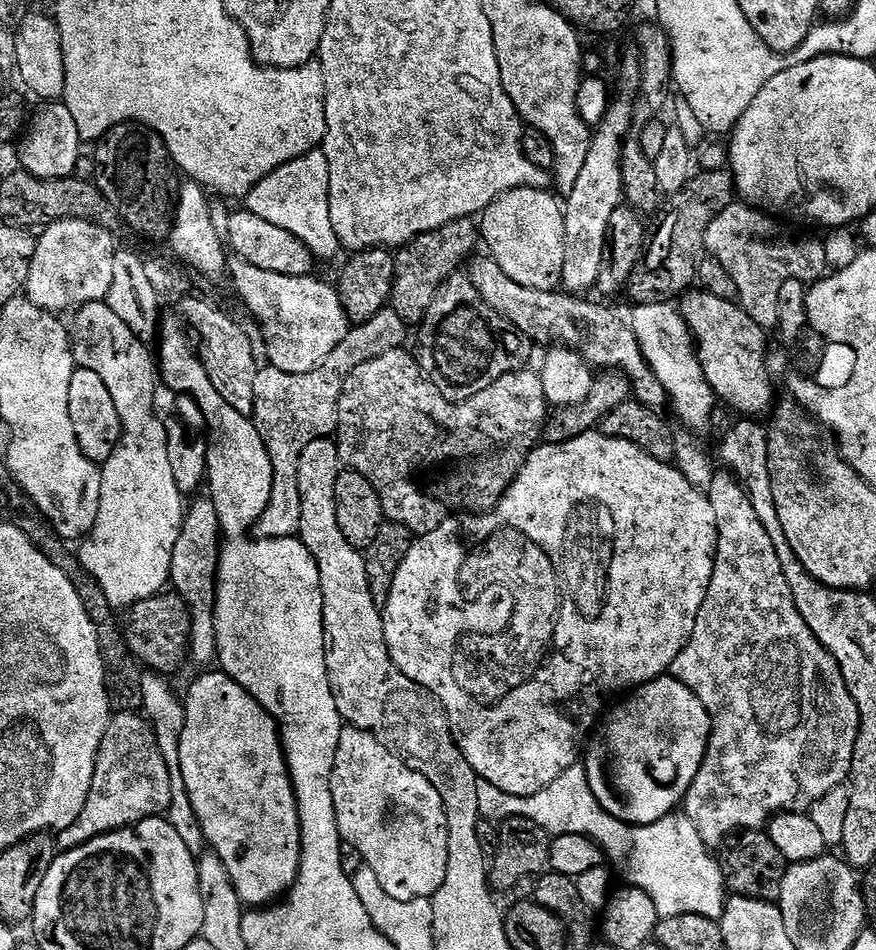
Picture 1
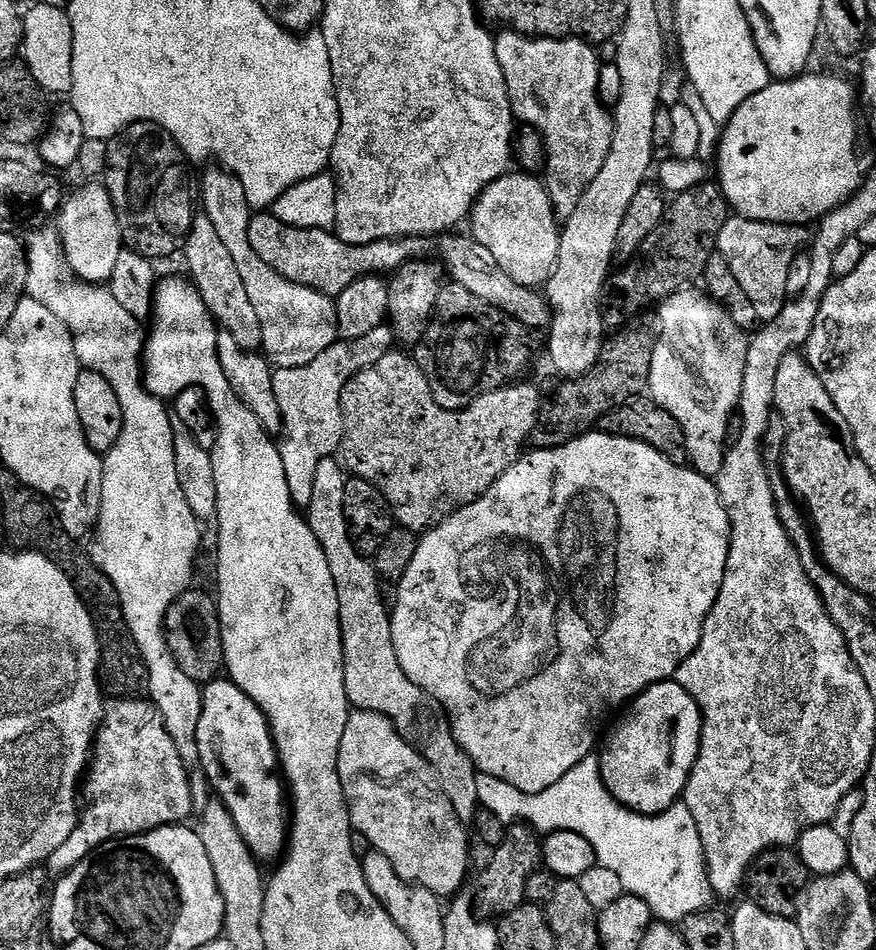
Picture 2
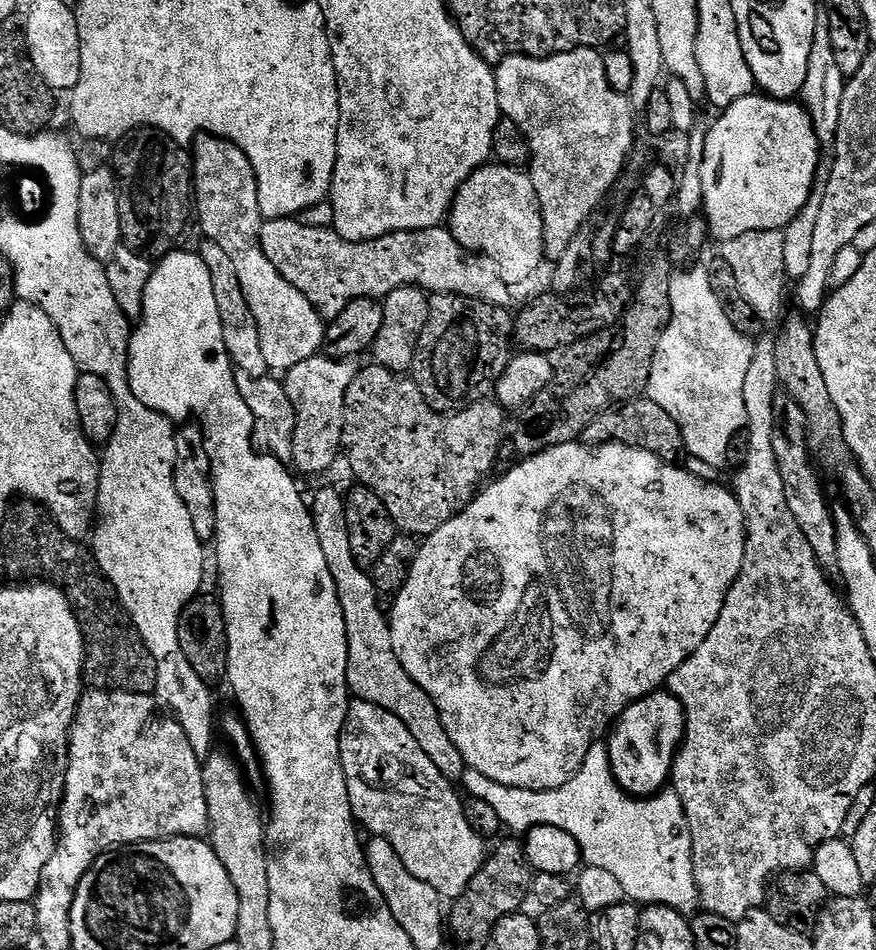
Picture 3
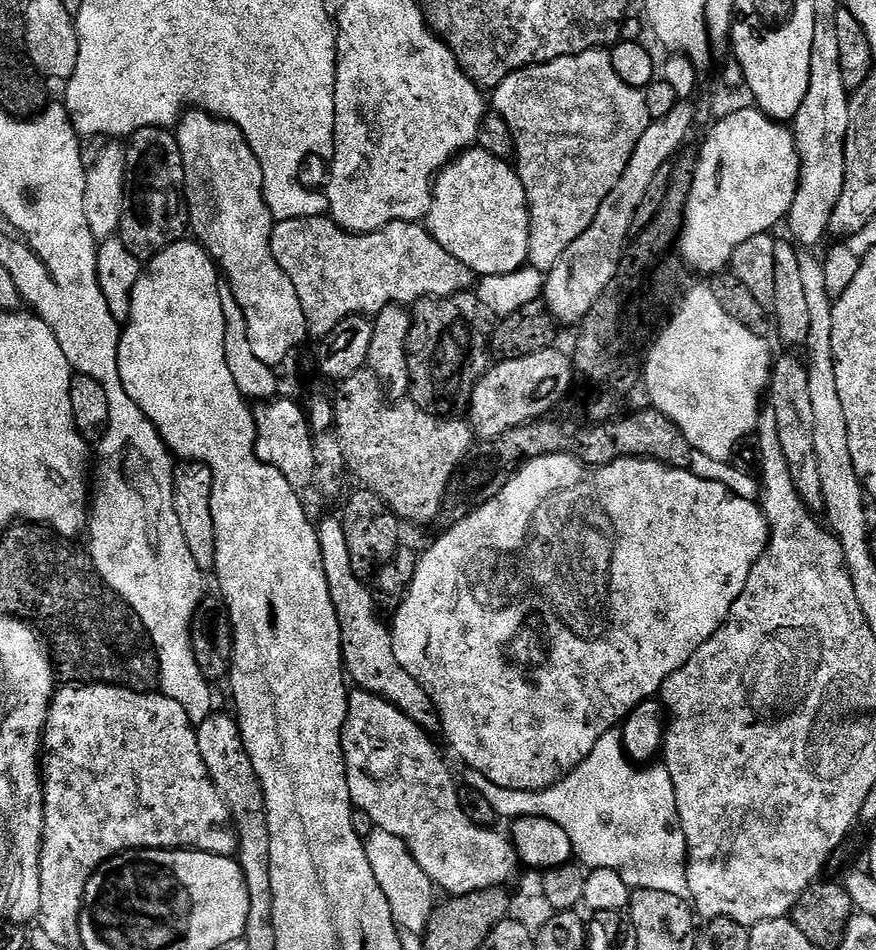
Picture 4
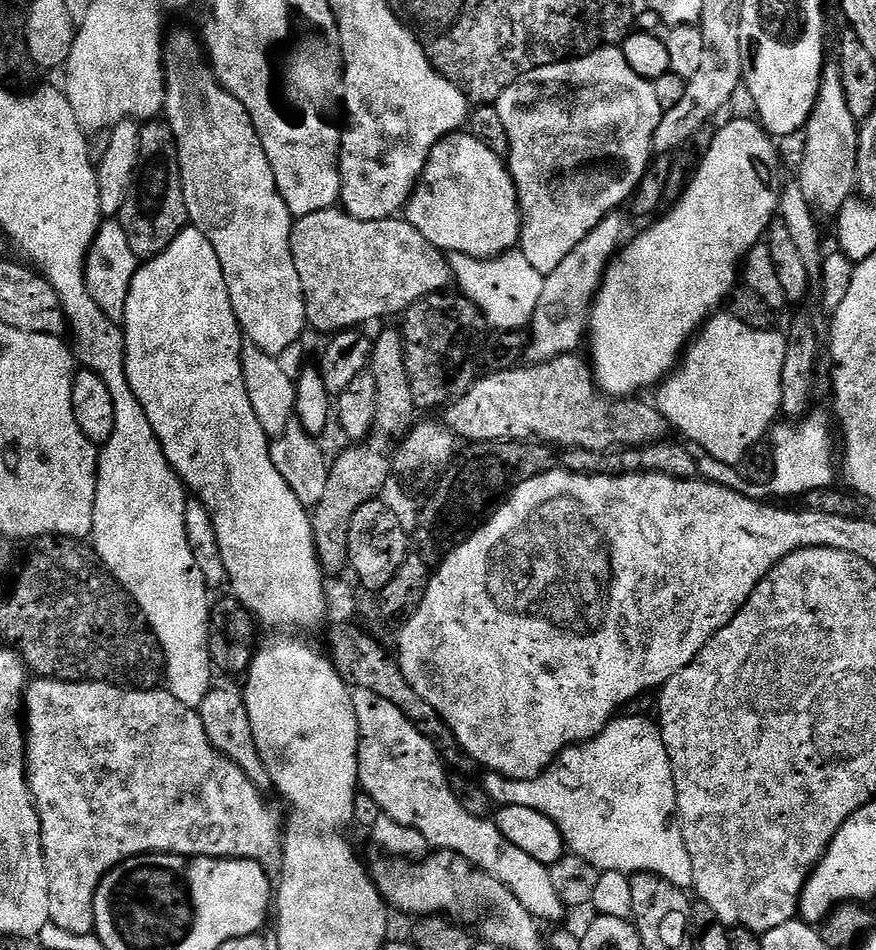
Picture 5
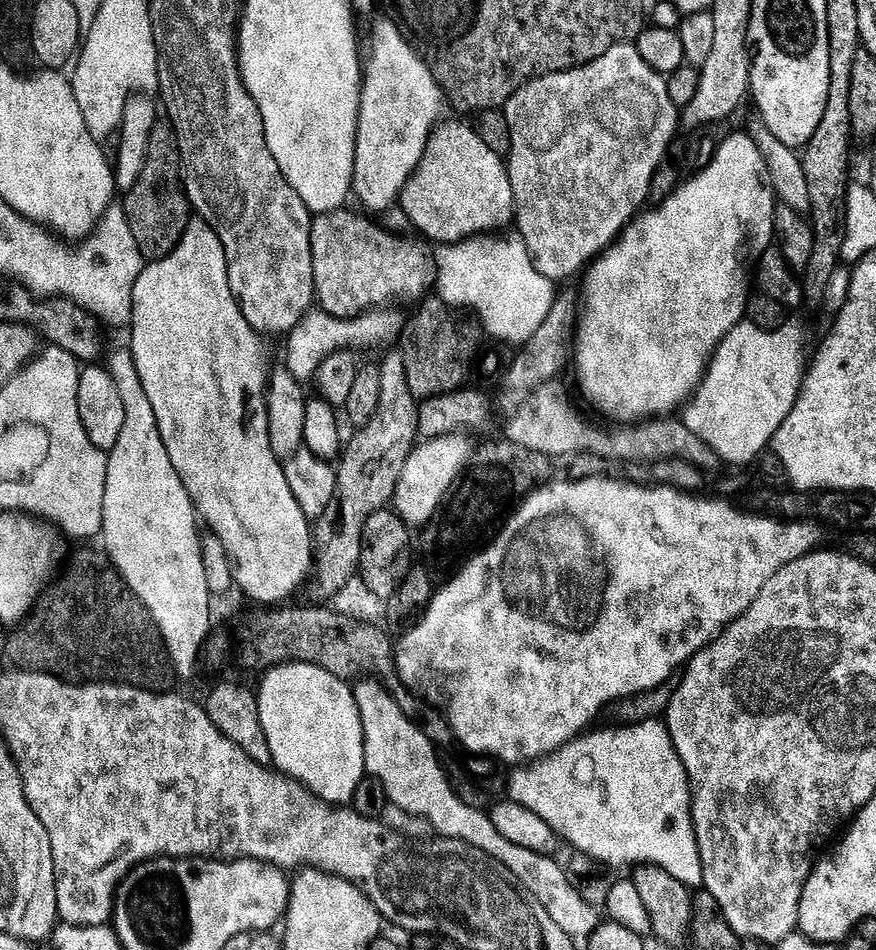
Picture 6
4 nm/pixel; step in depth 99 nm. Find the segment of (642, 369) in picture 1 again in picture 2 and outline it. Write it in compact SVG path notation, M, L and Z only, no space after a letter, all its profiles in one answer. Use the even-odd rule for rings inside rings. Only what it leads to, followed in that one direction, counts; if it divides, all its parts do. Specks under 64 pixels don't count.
M444 234L435 241L435 243L437 242L436 252L440 255L439 263L446 269L447 275L448 272L452 275L449 276L451 283L470 290L470 294L482 298L482 302L510 314L530 330L549 327L553 309L548 307L543 291L527 288L514 282L514 278L510 278L510 274L506 274L506 270L502 270L502 266L498 266L498 258L494 258L494 254L490 254L490 250L486 250L486 246L482 246L482 242L473 240L471 235L452 235L456 234Z

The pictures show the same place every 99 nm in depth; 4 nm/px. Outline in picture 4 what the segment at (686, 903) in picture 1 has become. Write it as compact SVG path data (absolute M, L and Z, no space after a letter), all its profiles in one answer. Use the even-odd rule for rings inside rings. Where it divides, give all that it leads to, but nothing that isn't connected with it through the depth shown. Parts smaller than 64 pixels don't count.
M619 731L602 734L602 738L598 738L598 746L594 746L591 754L573 772L567 773L564 779L543 788L541 792L506 790L494 786L494 782L490 782L486 774L469 771L467 775L467 787L478 790L478 794L482 794L482 798L486 798L490 806L494 806L497 817L504 819L505 816L508 822L515 822L523 816L550 818L550 822L558 822L558 826L562 826L562 830L570 834L575 859L585 869L614 870L623 876L626 886L630 889L662 890L683 900L689 899L688 843L680 825L674 782L663 763L637 766L629 760L624 750L623 735Z

